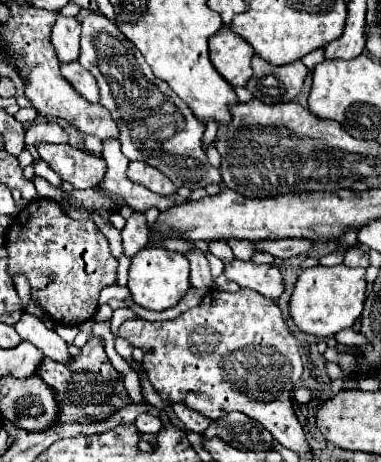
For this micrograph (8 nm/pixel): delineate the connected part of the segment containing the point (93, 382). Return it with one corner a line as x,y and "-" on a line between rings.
79,355
69,363
53,363
53,359
43,359
37,367
37,375
55,391
55,399
59,405
57,423
91,423
109,419
113,411
133,403
125,391
123,375
109,365
105,355

